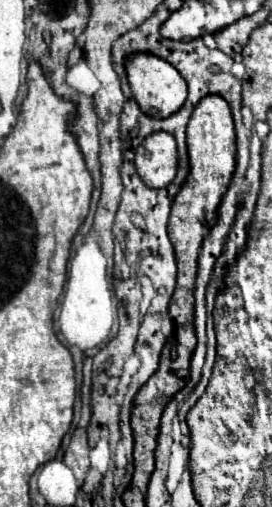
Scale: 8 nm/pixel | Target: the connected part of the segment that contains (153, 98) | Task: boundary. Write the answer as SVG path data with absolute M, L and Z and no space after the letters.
M140 51L140 53L130 53L126 57L124 65L126 65L126 75L128 75L132 95L144 113L148 113L148 109L154 107L158 111L158 117L170 117L186 101L186 95L188 95L186 81L168 61L164 61L152 53Z

